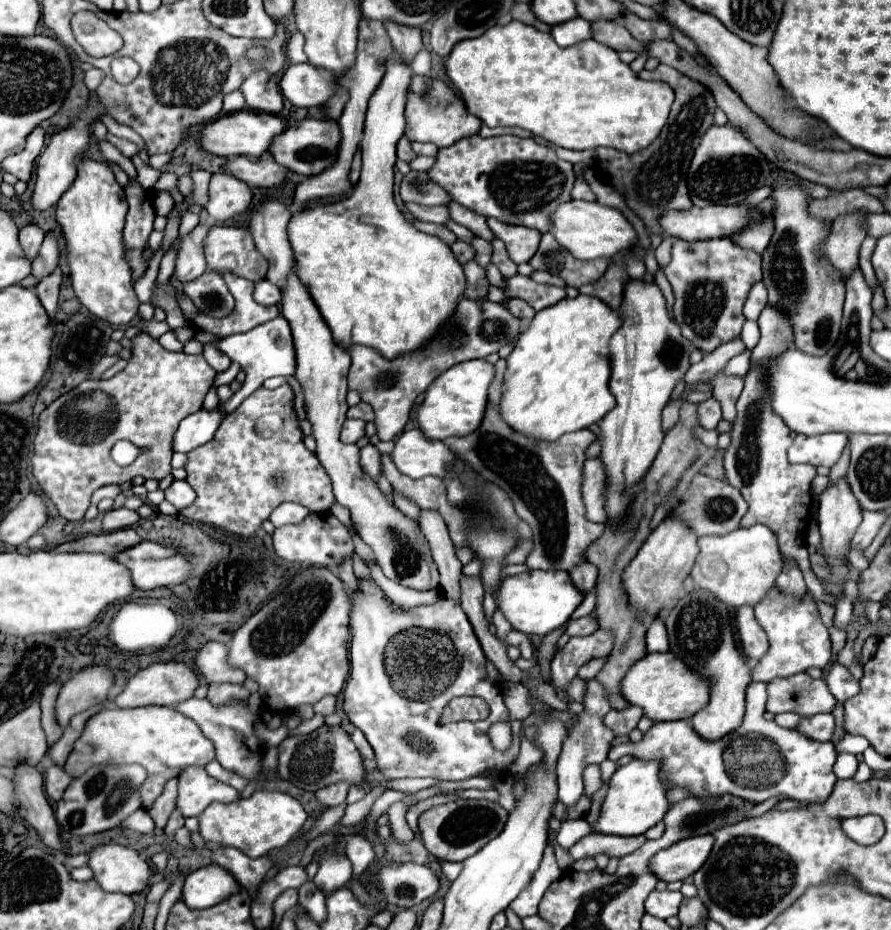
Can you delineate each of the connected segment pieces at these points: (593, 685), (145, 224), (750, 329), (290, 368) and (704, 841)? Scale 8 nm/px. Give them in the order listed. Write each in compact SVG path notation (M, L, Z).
M590 678L586 680L586 694L584 694L584 710L576 716L576 722L570 728L570 740L566 740L566 744L562 744L562 756L558 758L558 798L560 802L568 808L574 806L578 802L578 798L584 792L584 784L582 784L582 772L588 764L601 764L608 757L608 750L612 740L616 738L616 734L604 724L604 716L612 710L610 706L610 692L596 680Z
M130 182L124 188L128 202L128 216L124 226L124 242L126 242L126 258L132 266L132 276L138 278L146 268L146 260L142 258L142 250L148 244L148 236L154 224L154 208L150 204L152 192L144 190L138 182Z
M746 320L746 324L744 324L744 330L742 330L742 342L746 344L746 348L748 350L752 350L756 344L758 344L758 340L760 340L760 330L758 330L758 324L756 322L750 322L750 320Z
M278 316L270 322L264 322L244 334L234 334L228 338L222 338L216 342L210 343L216 346L220 352L224 352L226 356L230 356L232 362L238 362L242 366L242 370L246 372L246 380L240 388L240 392L234 394L232 398L232 406L224 406L226 412L234 412L238 408L238 404L248 398L258 386L262 386L262 382L266 378L272 376L294 376L294 344L292 344L292 334L290 334L290 326L286 322L284 316Z
M710 834L680 840L678 844L672 844L670 848L654 854L650 858L648 868L658 880L664 880L664 882L686 880L706 862L712 850L712 844L714 844L714 838Z

